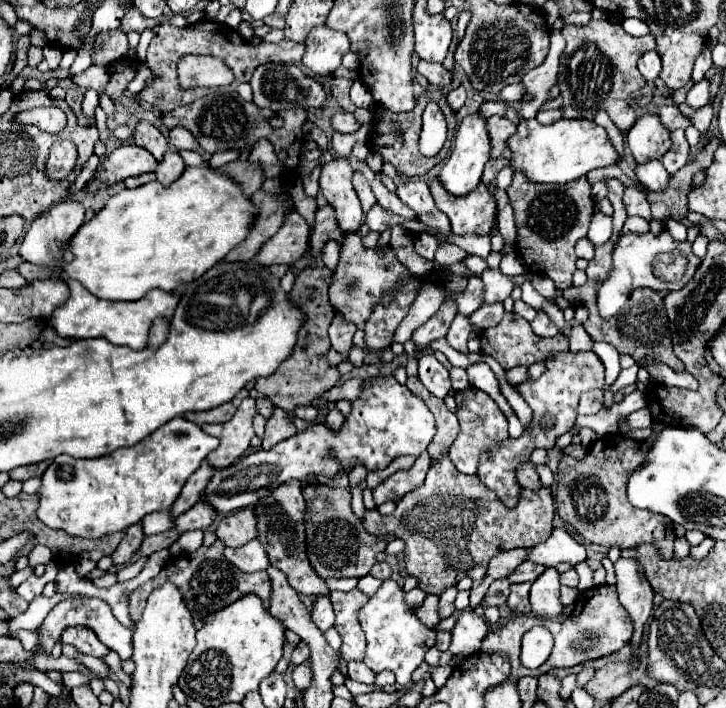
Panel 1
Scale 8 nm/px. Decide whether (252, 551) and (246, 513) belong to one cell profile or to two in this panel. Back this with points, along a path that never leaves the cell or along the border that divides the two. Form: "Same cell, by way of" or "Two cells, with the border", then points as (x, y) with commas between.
Two cells, with the border (226, 547), (232, 546), (233, 548), (238, 548), (239, 546), (243, 546), (243, 544), (247, 544), (247, 542), (256, 539)

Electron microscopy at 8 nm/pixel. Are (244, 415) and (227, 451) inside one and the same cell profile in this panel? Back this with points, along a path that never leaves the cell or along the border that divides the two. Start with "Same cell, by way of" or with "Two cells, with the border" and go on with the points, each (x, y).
Same cell, by way of (240, 436)

